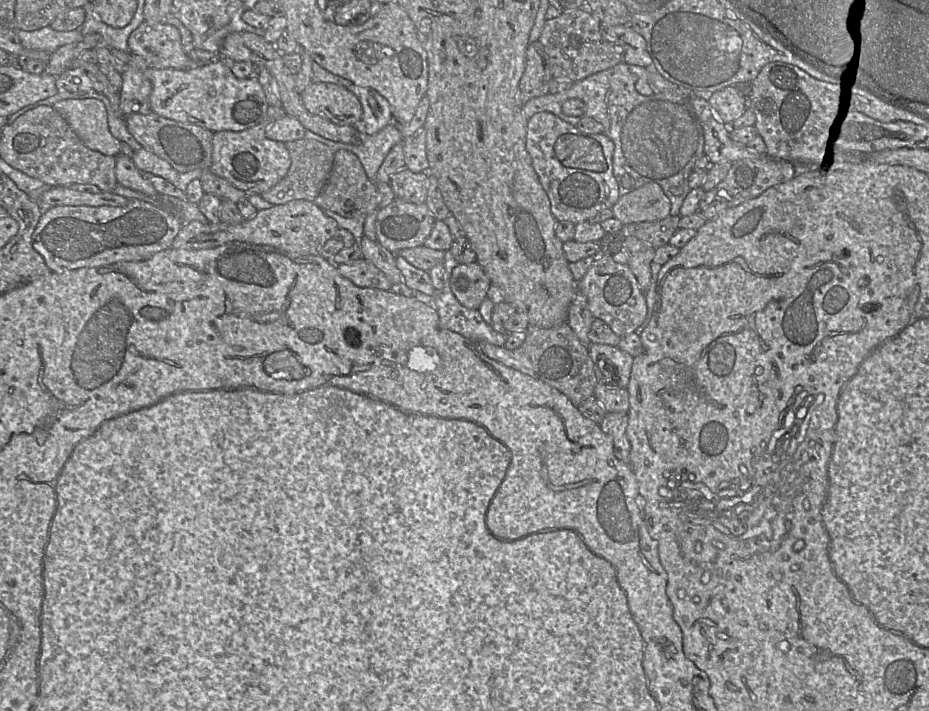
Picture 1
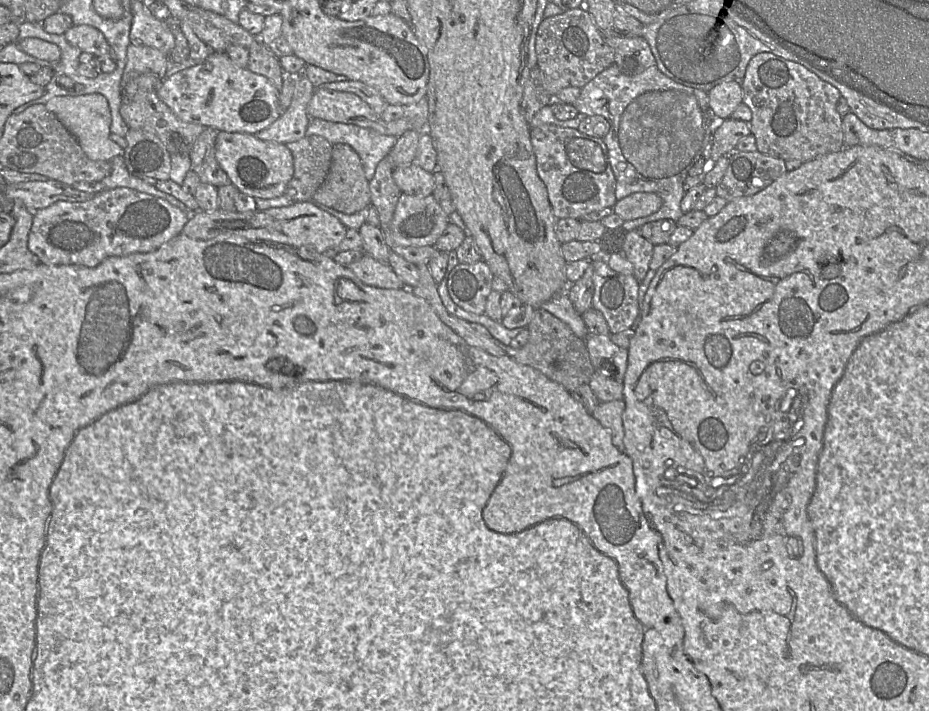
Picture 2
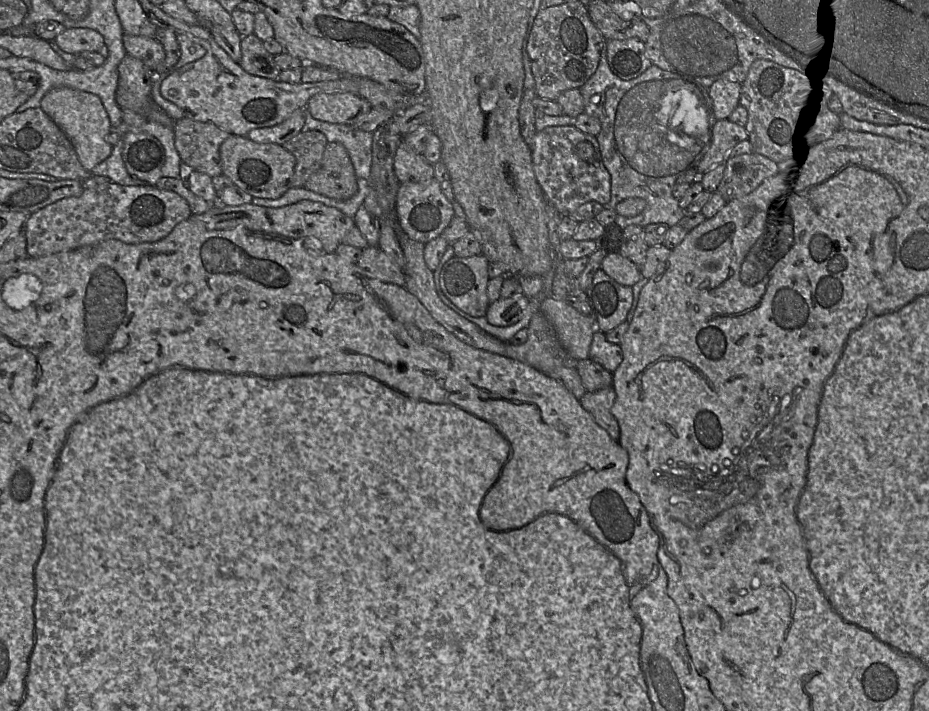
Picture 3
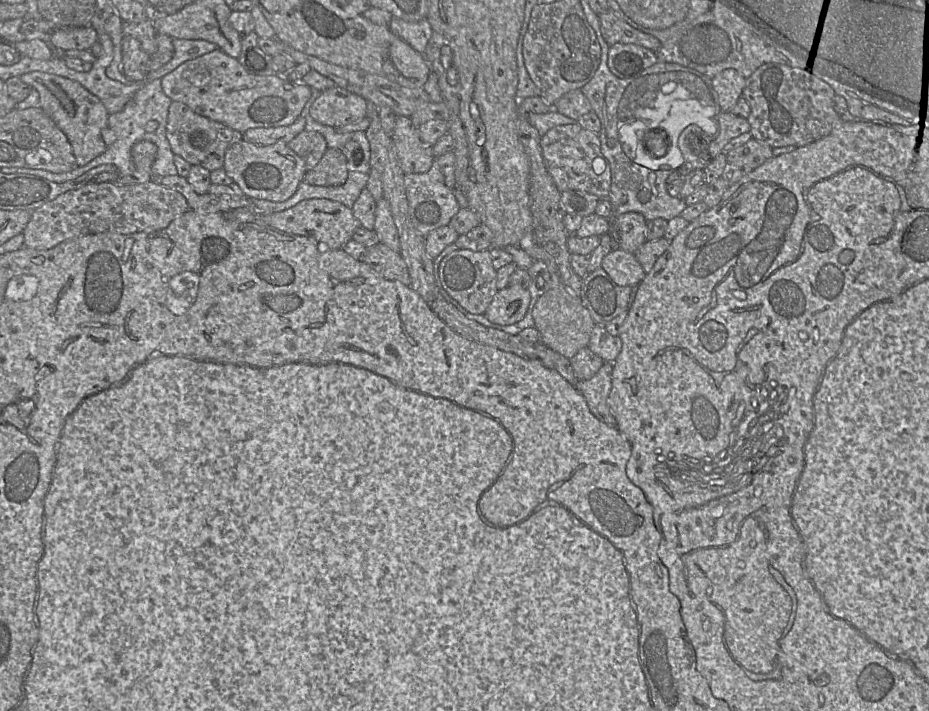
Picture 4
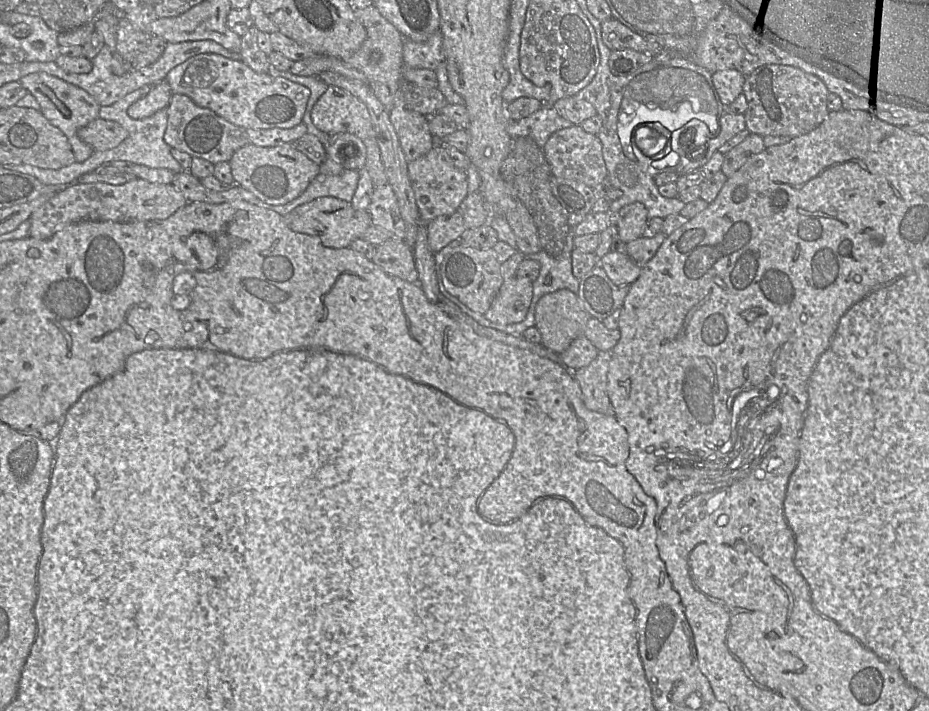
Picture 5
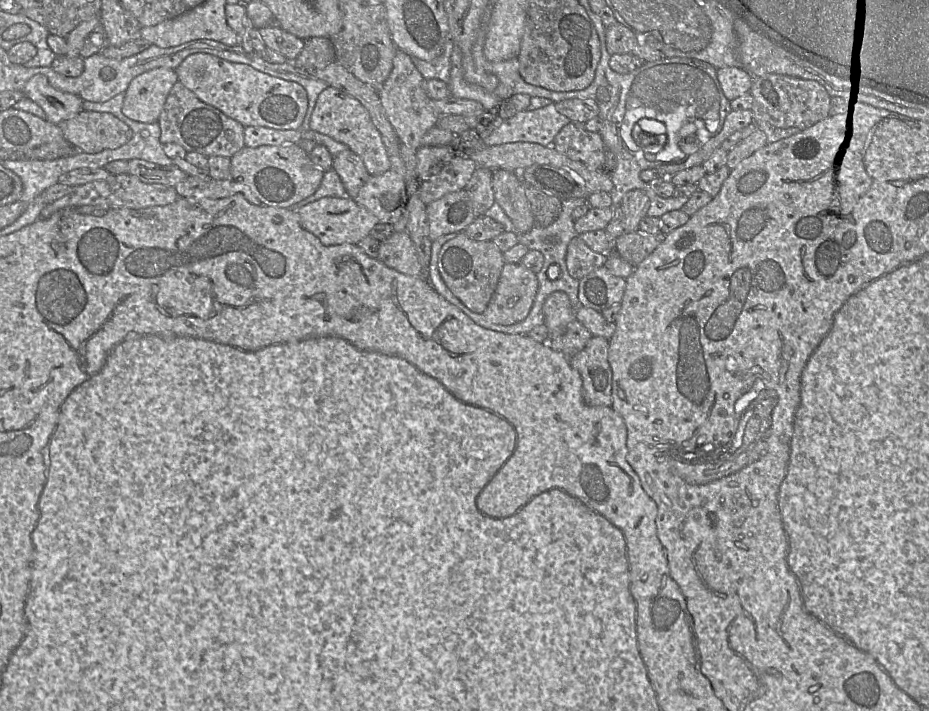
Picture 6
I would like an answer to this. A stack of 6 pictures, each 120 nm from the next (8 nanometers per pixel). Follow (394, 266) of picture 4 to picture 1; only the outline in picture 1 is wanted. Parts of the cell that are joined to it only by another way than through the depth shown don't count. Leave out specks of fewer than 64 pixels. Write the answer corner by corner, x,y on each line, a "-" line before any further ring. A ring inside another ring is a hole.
364,258
337,265
339,273
362,288
392,290
393,286
384,273

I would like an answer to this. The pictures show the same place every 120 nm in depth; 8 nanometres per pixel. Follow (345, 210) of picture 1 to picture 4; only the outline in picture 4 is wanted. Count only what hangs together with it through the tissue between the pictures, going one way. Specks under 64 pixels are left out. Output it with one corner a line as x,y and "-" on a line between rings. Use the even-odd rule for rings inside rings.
327,148
318,164
306,172
303,182
314,186
340,186
348,178
346,158
336,148

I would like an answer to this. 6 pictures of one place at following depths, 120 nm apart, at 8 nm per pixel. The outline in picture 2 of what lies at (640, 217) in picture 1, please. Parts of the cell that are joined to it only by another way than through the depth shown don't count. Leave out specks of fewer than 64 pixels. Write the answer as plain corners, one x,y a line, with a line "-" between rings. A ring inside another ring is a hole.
637,192
617,200
613,212
624,222
644,218
657,212
662,199
654,193

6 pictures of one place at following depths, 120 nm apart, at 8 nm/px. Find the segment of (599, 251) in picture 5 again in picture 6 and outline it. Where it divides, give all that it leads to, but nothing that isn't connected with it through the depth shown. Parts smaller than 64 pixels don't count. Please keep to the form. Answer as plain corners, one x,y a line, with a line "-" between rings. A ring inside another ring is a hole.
634,189
627,192
621,205
614,208
614,214
605,231
612,240
625,232
638,230
640,221
647,216
650,200
644,191

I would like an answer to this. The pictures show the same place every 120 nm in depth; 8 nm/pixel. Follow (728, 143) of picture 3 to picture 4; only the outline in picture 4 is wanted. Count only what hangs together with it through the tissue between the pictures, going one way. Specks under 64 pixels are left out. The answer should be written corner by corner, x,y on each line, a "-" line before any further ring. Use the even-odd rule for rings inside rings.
720,112
718,115
718,133
707,145
710,160
724,152
731,139
750,131
750,125
746,118
734,115
731,112

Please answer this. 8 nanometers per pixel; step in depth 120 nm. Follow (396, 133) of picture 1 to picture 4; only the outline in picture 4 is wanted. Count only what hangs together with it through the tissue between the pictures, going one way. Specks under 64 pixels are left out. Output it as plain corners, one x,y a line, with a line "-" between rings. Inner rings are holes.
311,88
311,98
305,104
301,116
305,119
305,131
320,133
326,140
328,148
340,150
346,158
347,168
352,172
368,174
370,166
370,144
364,131
340,133
337,128
322,125
310,115
310,108
322,91

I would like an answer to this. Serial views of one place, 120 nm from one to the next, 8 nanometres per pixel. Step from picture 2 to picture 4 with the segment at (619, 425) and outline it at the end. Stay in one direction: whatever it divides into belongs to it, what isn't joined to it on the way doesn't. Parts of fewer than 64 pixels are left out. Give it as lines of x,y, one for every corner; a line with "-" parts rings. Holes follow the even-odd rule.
604,362
600,370
591,379
578,381
576,389
584,396
591,413
610,427
617,428
607,399
611,391
613,363

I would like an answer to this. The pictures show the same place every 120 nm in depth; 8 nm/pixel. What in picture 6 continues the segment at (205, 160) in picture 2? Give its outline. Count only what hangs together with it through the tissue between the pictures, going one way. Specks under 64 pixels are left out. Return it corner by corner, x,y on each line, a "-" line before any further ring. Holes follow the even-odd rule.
177,81
172,87
158,123
161,129
161,143
176,143
187,152
197,152
206,157
223,156
231,158
245,146
244,126
226,116
217,108
202,102
192,91

